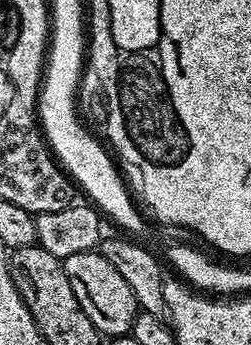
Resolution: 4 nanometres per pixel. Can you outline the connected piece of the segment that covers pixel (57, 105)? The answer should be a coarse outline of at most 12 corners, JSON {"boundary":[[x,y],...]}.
{"boundary":[[59,38],[37,101],[58,163],[124,233],[143,228],[116,161],[75,117],[85,68],[59,70]]}

